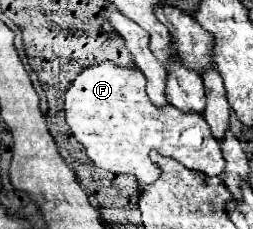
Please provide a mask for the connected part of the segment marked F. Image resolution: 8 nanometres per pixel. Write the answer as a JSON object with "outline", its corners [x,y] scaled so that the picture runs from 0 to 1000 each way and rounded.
{"outline":[[[395,275],[372,293],[332,301],[300,354],[285,362],[285,380],[261,397],[261,537],[285,572],[285,590],[300,598],[300,616],[332,642],[340,677],[372,703],[372,721],[387,721],[395,738],[443,747],[443,755],[506,755],[530,764],[553,799],[585,808],[625,773],[625,729],[609,729],[609,712],[593,703],[585,668],[601,651],[617,651],[632,677],[680,686],[711,712],[727,712],[727,729],[806,755],[822,773],[862,773],[877,755],[893,755],[885,738],[885,686],[870,659],[862,616],[830,590],[830,563],[814,555],[814,528],[798,502],[719,502],[696,467],[609,467],[577,415],[577,345],[545,301],[482,301],[451,275]]]}

